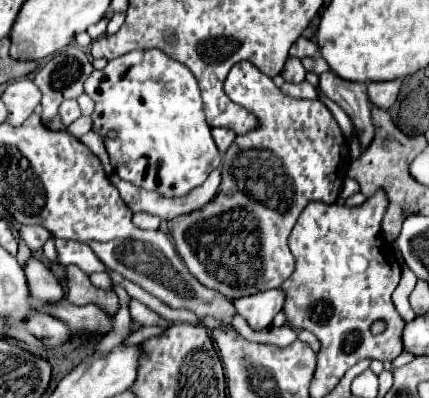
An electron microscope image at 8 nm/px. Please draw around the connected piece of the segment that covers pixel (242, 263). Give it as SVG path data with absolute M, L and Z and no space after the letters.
M239 62L231 68L225 80L225 92L235 104L255 114L257 126L237 136L227 148L221 164L223 180L217 194L201 210L169 220L169 232L189 272L203 286L227 294L229 298L241 298L279 288L293 274L295 258L289 252L287 238L309 202L337 202L349 168L349 148L339 124L323 102L287 98L273 80L251 66L251 62Z

